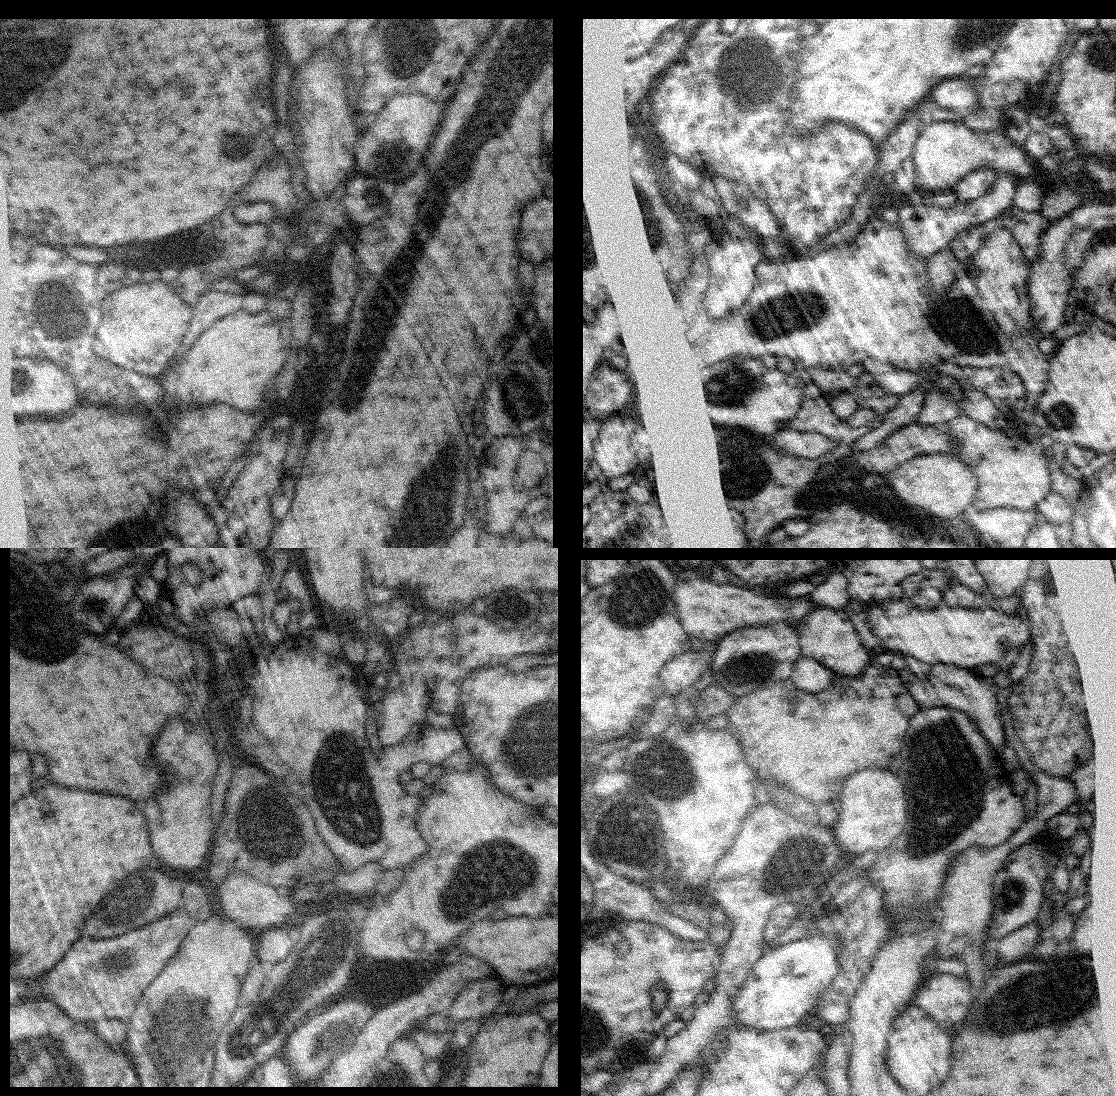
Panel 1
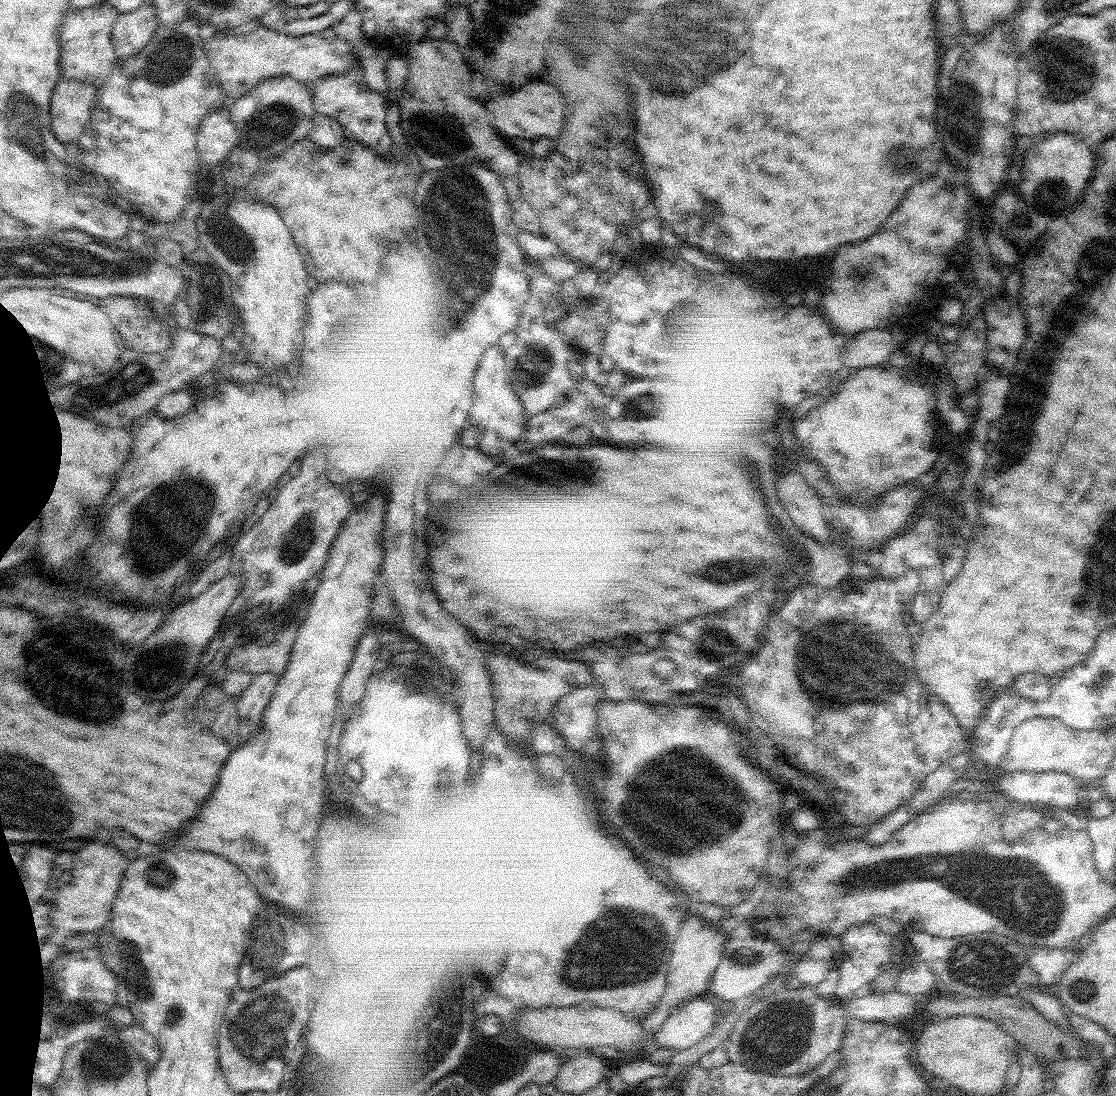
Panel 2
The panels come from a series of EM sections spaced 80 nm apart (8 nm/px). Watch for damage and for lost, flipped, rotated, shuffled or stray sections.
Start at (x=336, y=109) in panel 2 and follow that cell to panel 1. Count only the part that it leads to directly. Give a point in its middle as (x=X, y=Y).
(x=828, y=638)

